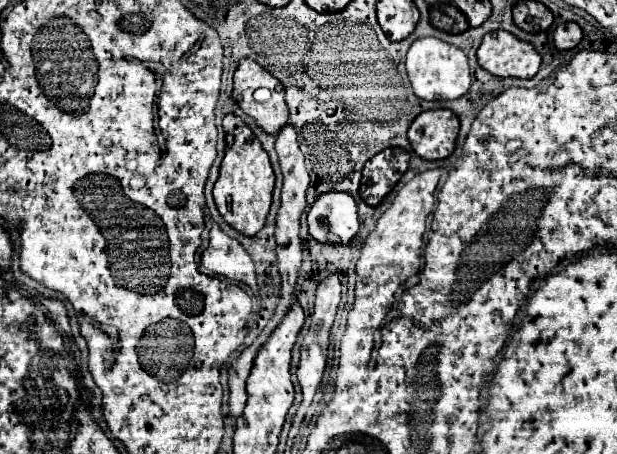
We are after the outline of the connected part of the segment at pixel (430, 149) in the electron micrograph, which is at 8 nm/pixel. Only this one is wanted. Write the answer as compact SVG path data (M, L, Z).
M448 109L424 111L412 121L408 129L408 139L422 159L438 161L452 155L458 129L460 121L452 111Z

